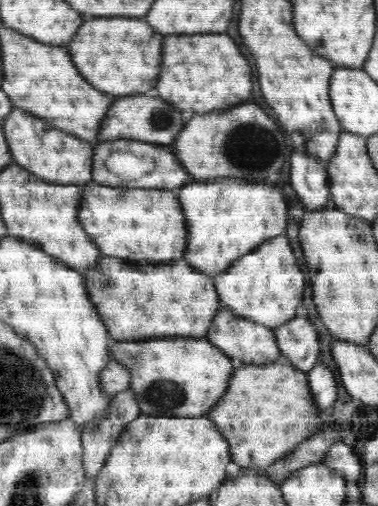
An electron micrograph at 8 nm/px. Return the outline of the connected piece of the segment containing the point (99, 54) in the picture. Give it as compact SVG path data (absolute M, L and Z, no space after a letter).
M94 18L82 24L78 30L78 38L74 38L74 46L68 46L70 54L74 54L74 62L78 62L78 71L86 74L88 82L94 82L98 90L106 90L116 97L138 95L148 92L156 86L160 64L162 64L162 42L164 36L158 34L144 18Z

